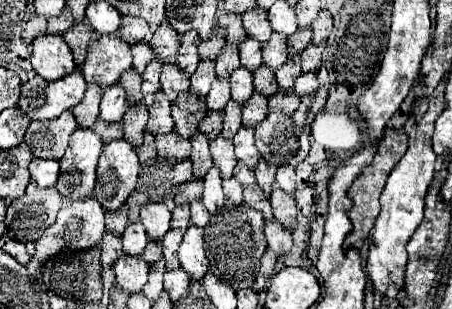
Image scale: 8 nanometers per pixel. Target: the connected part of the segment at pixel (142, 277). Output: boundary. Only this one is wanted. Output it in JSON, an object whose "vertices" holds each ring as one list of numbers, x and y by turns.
{"vertices":[[122,255,114,263,114,273,116,273,116,283,128,291,128,293,138,293,148,281,148,269,150,265,142,257,130,257]]}

